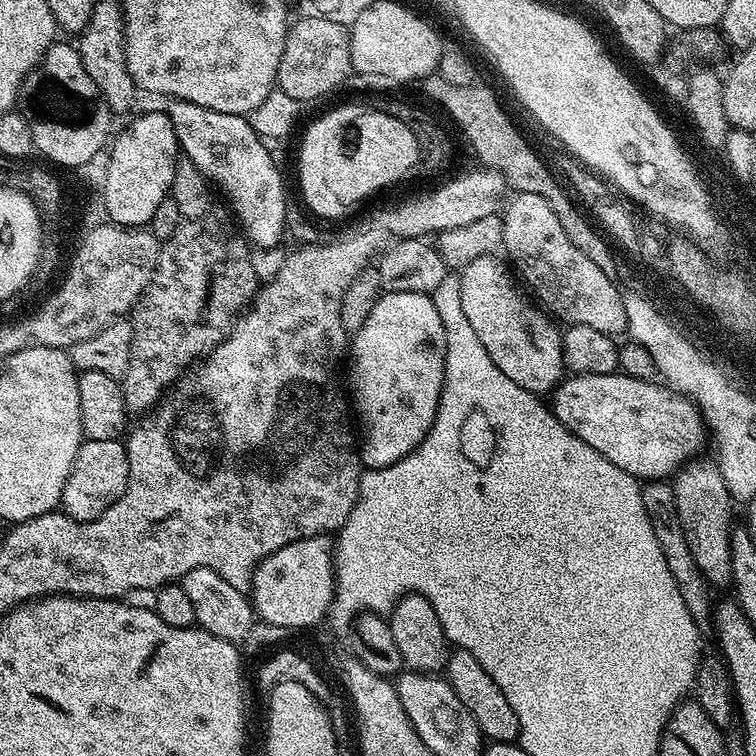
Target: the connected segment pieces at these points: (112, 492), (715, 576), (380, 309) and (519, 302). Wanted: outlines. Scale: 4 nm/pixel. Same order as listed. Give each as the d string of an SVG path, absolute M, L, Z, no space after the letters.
M89 440L80 445L64 487L63 511L75 520L96 520L128 491L128 450L120 440Z
M692 462L681 468L674 477L672 489L676 495L678 518L682 518L682 530L686 534L686 542L690 542L690 554L694 554L694 562L698 562L709 585L728 586L733 583L730 538L734 527L734 501L717 465L696 463Z
M384 292L376 301L374 310L362 322L350 340L350 360L352 356L352 392L350 388L350 404L354 409L355 419L364 427L362 432L362 447L359 449L360 459L363 465L369 468L385 468L394 462L398 462L403 456L409 456L426 438L426 434L436 421L436 411L440 405L440 391L444 388L444 359L446 358L446 330L442 326L442 318L438 318L438 310L434 306L431 295L422 292Z
M488 253L467 264L459 275L462 310L484 351L506 378L537 394L553 391L563 379L564 344L557 323L518 288L507 261Z

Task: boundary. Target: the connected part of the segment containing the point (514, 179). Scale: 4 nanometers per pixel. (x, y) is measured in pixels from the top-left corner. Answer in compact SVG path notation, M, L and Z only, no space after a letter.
M439 74L425 76L422 87L434 103L441 104L448 111L449 118L460 127L461 134L468 139L469 146L476 151L485 169L500 172L511 187L513 184L516 192L542 194L552 208L560 208L560 212L564 212L564 220L576 220L576 216L572 216L573 208L568 208L573 197L566 191L565 185L552 176L547 163L543 159L540 161L539 154L524 141L523 134L516 129L515 122L508 117L507 110L490 89L476 84L450 86L450 82L443 80Z

